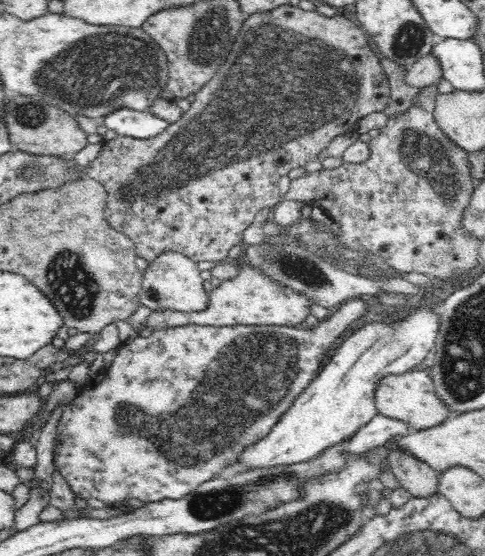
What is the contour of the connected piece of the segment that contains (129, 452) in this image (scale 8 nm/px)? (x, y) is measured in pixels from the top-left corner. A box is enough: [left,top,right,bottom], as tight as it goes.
[54,297,366,505]

